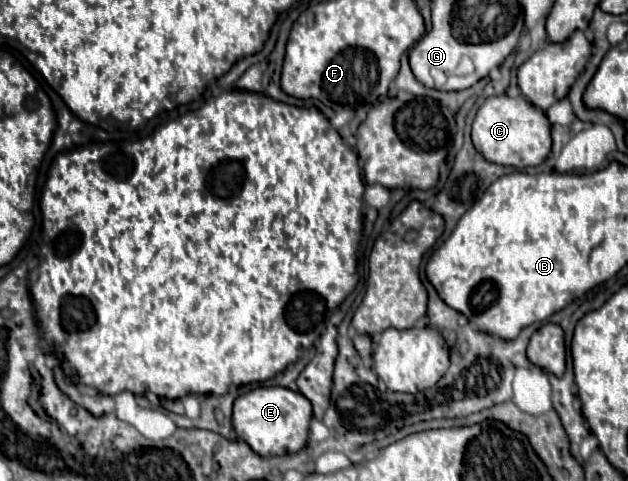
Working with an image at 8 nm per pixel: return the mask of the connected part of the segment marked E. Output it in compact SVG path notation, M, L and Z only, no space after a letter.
M256 387L234 401L234 431L240 441L248 443L260 457L280 457L298 453L308 439L308 425L312 417L310 401L290 389Z

